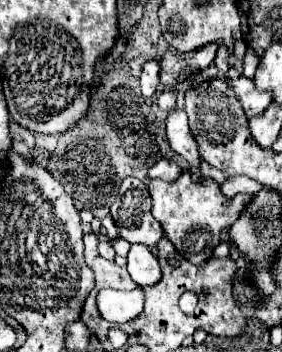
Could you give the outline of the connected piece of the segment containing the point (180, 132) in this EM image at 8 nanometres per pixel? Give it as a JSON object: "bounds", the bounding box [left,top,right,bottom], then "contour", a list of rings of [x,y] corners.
{"bounds":[165,109,203,181],"contour":[[[173,109],[167,119],[165,119],[165,131],[167,131],[167,141],[171,145],[171,149],[175,153],[179,153],[183,159],[187,159],[189,163],[189,171],[193,175],[195,181],[203,179],[203,173],[199,171],[199,151],[197,151],[197,143],[189,131],[187,125],[187,115],[181,109]]]}

